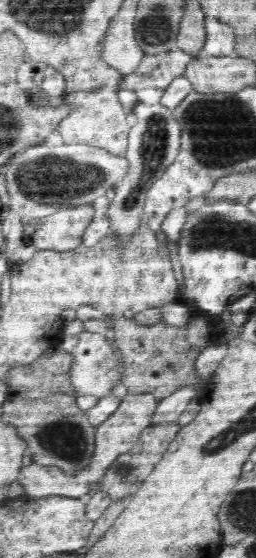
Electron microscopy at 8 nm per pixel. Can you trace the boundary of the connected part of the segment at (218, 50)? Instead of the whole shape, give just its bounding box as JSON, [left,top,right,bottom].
[203,16,235,57]

